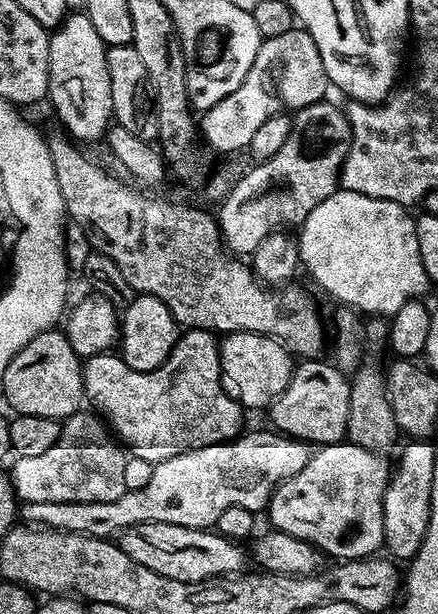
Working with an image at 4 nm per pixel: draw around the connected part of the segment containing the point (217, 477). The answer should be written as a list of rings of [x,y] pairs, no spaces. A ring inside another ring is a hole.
[[[273,429],[239,434],[223,443],[208,444],[168,457],[153,464],[152,477],[143,488],[124,492],[116,501],[104,503],[60,503],[36,501],[22,503],[23,524],[37,525],[51,531],[71,531],[109,539],[134,527],[137,523],[184,525],[201,531],[213,528],[220,513],[232,505],[255,513],[265,512],[271,491],[284,479],[296,477],[308,465],[312,447],[300,439],[292,439]]]

